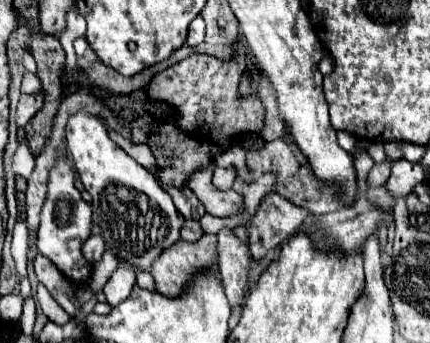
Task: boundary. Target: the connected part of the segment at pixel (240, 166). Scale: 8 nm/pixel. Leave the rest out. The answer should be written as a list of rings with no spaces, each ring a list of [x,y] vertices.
[[[233,145],[233,149],[229,147],[225,153],[221,153],[215,161],[217,165],[225,165],[237,171],[237,175],[245,181],[245,183],[253,183],[251,177],[251,169],[247,167],[247,159],[245,159],[245,149],[241,145]]]

